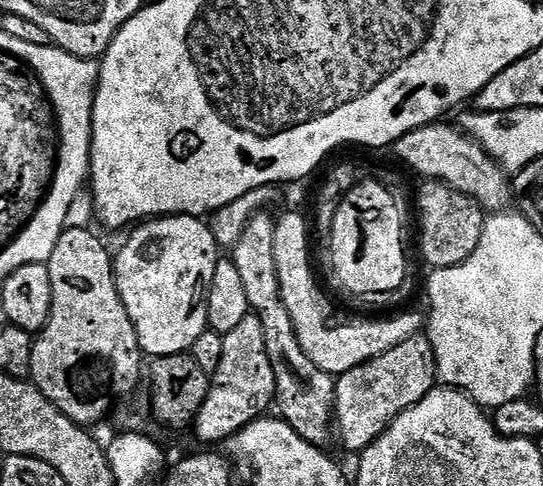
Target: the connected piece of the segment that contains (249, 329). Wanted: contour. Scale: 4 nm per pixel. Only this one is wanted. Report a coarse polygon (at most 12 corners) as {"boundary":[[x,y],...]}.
{"boundary":[[250,314],[223,360],[193,423],[224,443],[271,408],[274,371]]}

